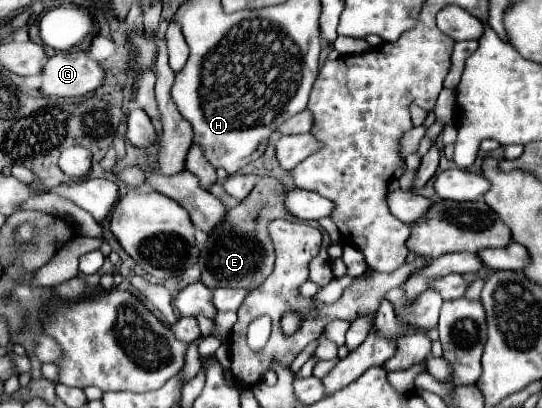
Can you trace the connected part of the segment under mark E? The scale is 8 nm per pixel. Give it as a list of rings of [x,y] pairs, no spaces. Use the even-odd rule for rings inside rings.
[[[263,175],[259,177],[257,185],[249,193],[247,199],[243,199],[237,207],[233,207],[227,213],[227,219],[223,225],[219,225],[207,239],[205,249],[199,257],[199,267],[203,275],[203,283],[211,289],[215,287],[245,287],[255,289],[259,287],[269,271],[273,269],[273,249],[269,247],[269,213],[275,213],[273,219],[281,219],[281,209],[285,209],[285,193],[287,187],[277,181],[275,177]]]

